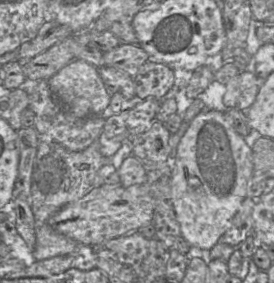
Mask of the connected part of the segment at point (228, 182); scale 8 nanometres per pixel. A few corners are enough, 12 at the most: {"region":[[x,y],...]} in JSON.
{"region":[[225,112],[181,138],[171,199],[182,237],[220,242],[254,175]]}

